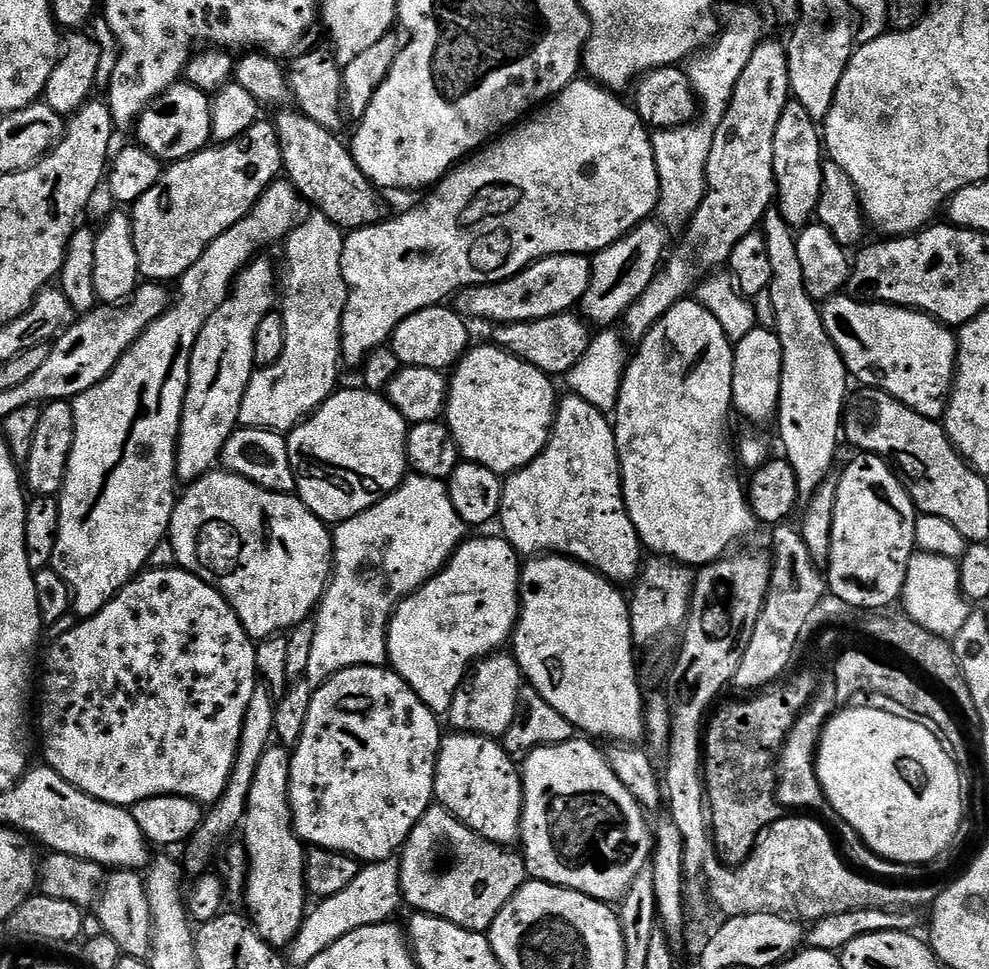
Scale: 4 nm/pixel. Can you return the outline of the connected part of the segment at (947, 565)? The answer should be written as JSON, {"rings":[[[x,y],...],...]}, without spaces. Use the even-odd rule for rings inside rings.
{"rings":[[[917,551],[908,564],[908,573],[902,593],[903,615],[909,616],[918,626],[939,636],[949,638],[958,634],[966,626],[970,611],[969,601],[960,593],[960,566],[950,557],[935,556]]]}

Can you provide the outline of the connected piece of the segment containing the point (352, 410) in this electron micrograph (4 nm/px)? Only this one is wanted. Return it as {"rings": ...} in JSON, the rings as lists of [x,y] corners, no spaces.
{"rings":[[[363,386],[344,388],[332,393],[308,419],[297,424],[287,433],[290,466],[296,479],[295,495],[318,519],[335,526],[354,518],[370,506],[388,496],[409,471],[406,442],[409,423],[381,393],[370,392]]]}

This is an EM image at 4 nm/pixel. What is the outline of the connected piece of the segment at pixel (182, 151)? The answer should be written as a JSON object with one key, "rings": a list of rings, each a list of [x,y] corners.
{"rings":[[[177,82],[144,107],[134,125],[135,143],[154,154],[161,162],[185,160],[187,156],[209,147],[212,140],[211,117],[212,101],[209,93],[187,82]]]}

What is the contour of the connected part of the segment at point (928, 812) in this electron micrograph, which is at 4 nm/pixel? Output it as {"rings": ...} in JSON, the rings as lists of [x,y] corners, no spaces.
{"rings":[[[844,706],[837,711],[836,715],[832,717],[831,720],[828,721],[827,726],[824,727],[824,733],[822,734],[822,738],[820,739],[820,748],[816,752],[816,773],[818,774],[818,778],[820,779],[819,791],[821,793],[824,792],[823,799],[826,801],[828,799],[828,804],[833,808],[834,811],[837,812],[841,817],[839,818],[843,823],[849,824],[853,830],[856,831],[857,837],[862,841],[863,847],[864,844],[869,848],[872,852],[877,852],[878,855],[881,856],[884,860],[893,860],[896,864],[928,864],[931,860],[936,860],[940,855],[943,854],[944,851],[947,850],[948,847],[951,846],[952,843],[956,840],[956,835],[960,832],[960,827],[964,824],[964,784],[960,781],[960,772],[962,772],[961,765],[958,765],[954,762],[954,758],[949,754],[947,748],[944,747],[943,740],[940,739],[939,735],[927,723],[921,722],[911,715],[901,714],[899,711],[896,712],[887,712],[884,708],[852,708],[856,706]]]}

